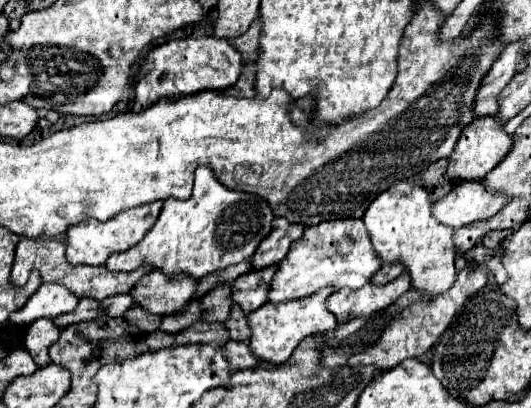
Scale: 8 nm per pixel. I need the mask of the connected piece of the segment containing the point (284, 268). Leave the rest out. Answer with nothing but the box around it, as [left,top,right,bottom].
[268,218,382,302]

